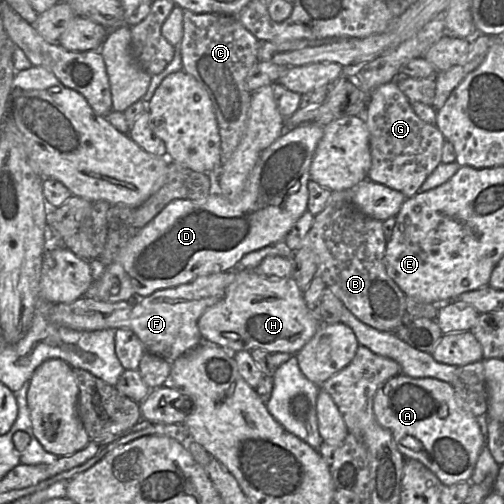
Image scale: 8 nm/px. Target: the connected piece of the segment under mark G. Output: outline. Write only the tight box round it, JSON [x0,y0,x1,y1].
[364,80,445,199]

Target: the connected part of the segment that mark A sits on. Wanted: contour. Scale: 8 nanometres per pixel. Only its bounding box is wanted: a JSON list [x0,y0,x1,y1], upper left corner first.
[373,376,486,485]

